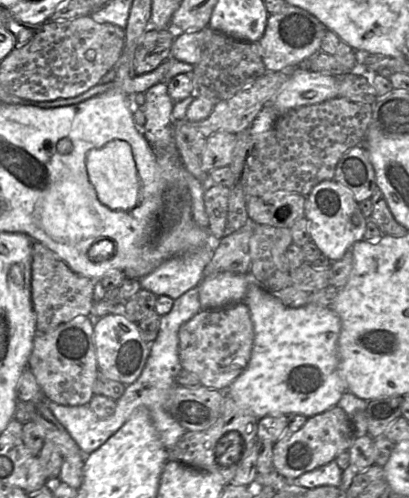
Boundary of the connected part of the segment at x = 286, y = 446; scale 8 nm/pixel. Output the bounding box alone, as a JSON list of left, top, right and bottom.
[273,405,354,480]

